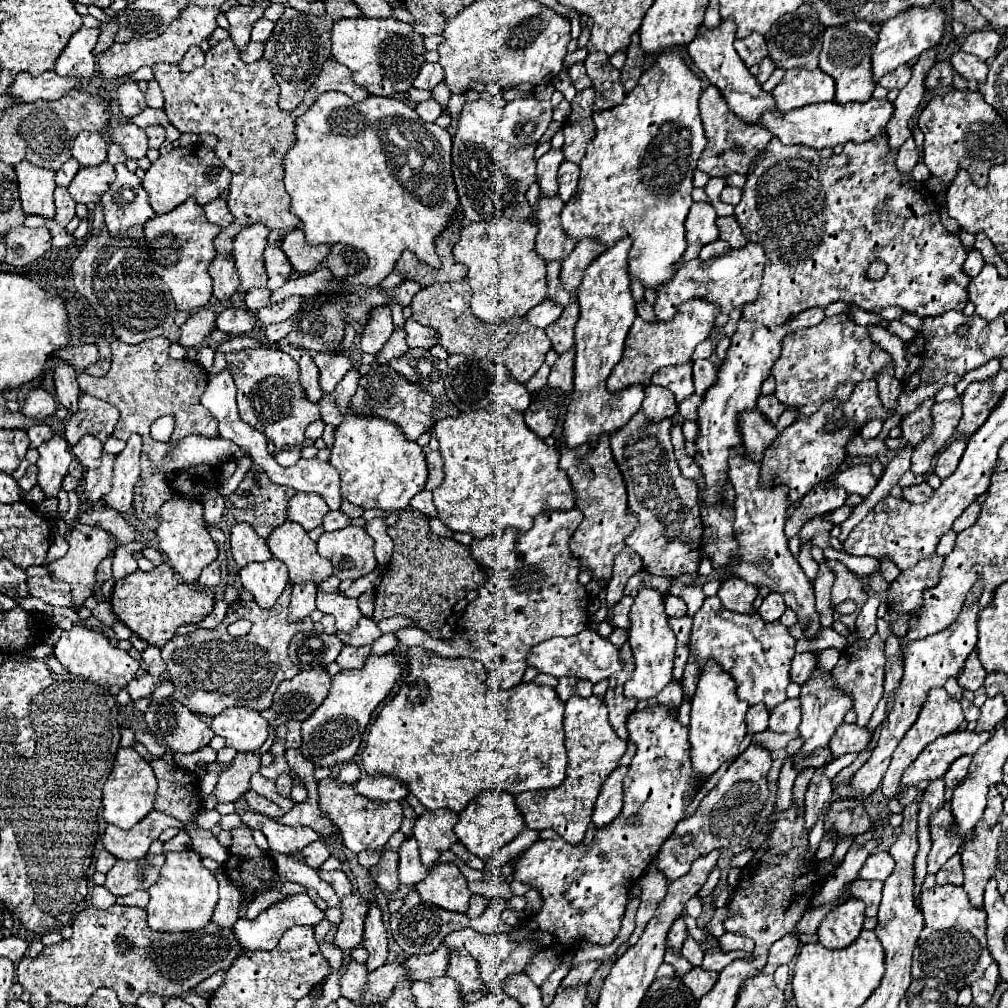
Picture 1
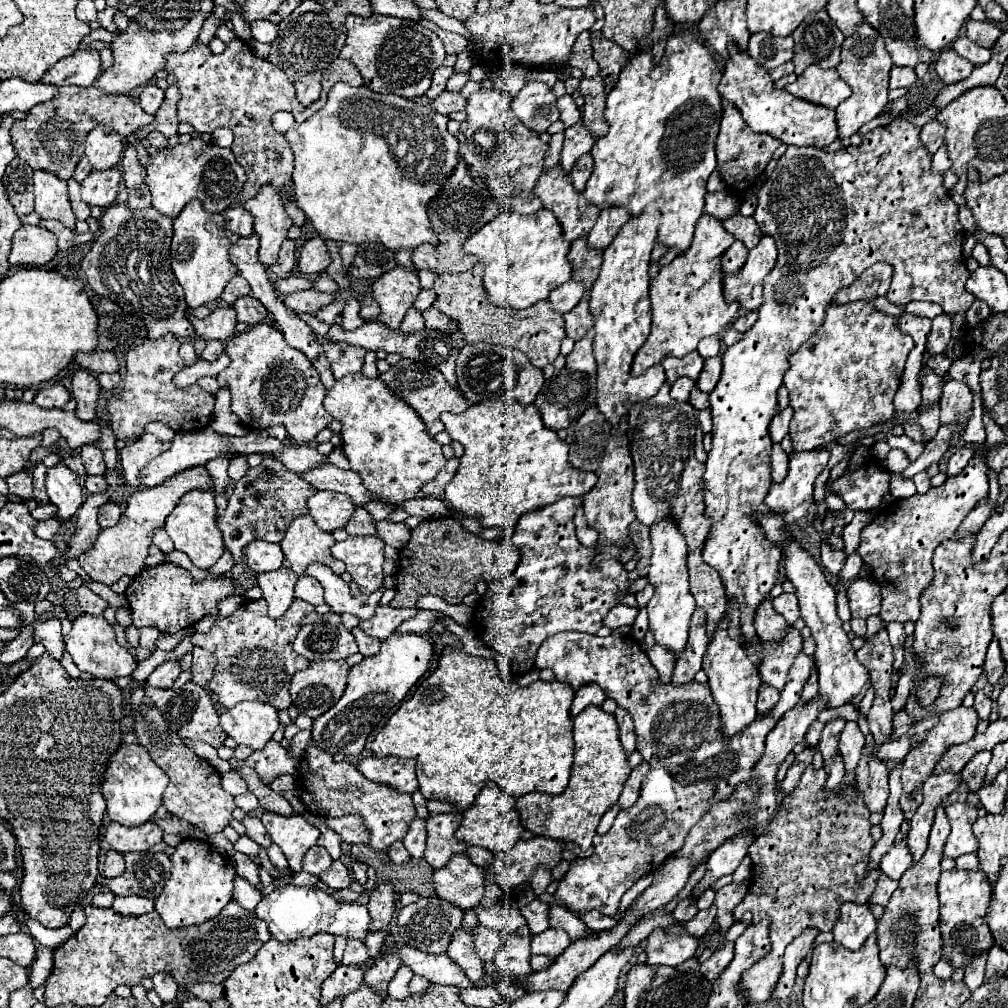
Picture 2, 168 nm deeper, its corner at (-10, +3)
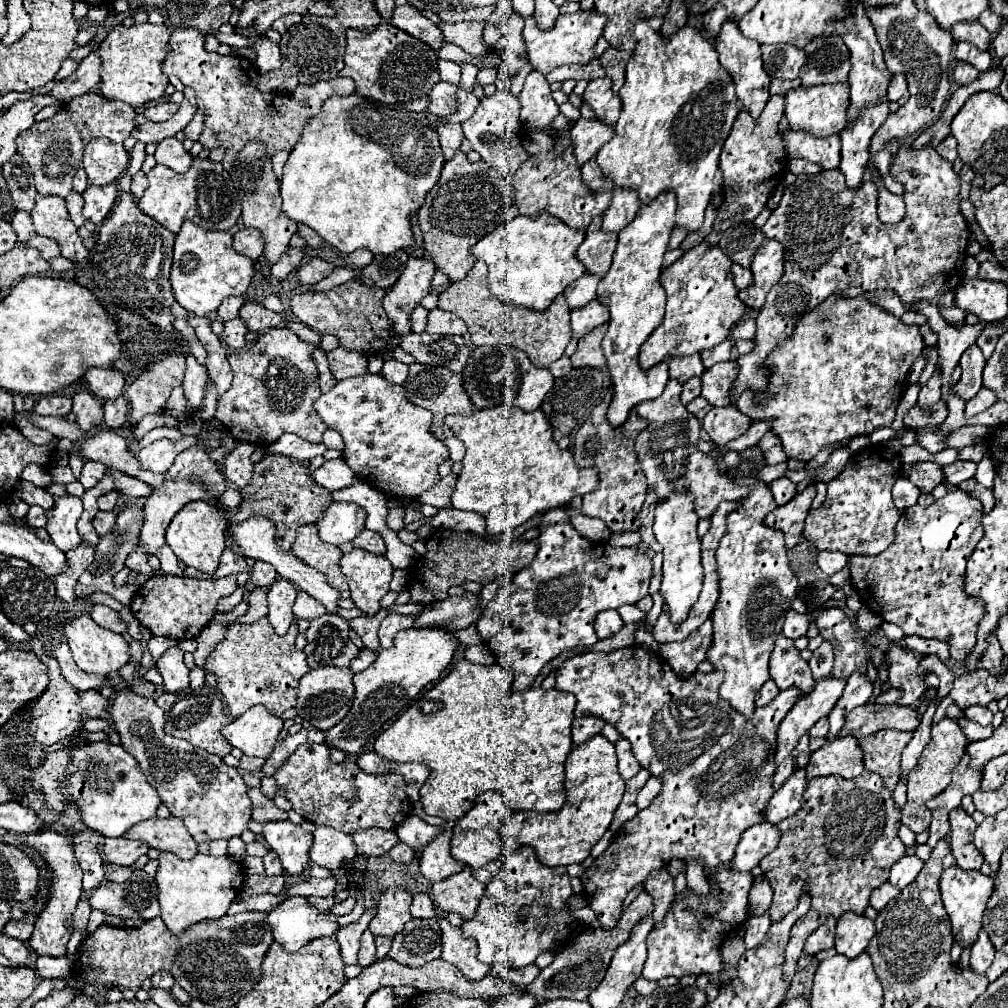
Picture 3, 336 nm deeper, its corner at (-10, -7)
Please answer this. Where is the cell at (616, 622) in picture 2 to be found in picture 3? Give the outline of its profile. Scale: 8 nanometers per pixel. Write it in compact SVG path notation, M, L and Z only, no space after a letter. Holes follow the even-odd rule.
M604 610L596 616L596 634L598 638L610 638L624 626L620 614L616 610Z

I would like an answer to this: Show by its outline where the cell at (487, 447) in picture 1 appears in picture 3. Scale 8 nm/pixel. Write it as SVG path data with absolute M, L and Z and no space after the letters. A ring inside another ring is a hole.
M494 406L478 410L472 416L448 416L446 424L454 430L456 438L466 444L466 456L452 494L452 506L484 516L488 534L510 532L528 522L540 510L566 506L574 496L584 496L598 486L598 472L594 468L578 468L574 456L554 442L554 430L542 410L524 412L516 406Z

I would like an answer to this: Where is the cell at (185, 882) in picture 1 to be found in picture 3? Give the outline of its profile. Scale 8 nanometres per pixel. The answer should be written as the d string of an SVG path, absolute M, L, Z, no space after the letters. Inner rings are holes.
M162 852L158 856L156 872L160 918L172 934L180 934L190 924L220 918L226 914L228 906L238 896L244 876L244 868L238 862L230 860L230 856L216 858L208 854L196 854L190 860L182 860L176 854Z

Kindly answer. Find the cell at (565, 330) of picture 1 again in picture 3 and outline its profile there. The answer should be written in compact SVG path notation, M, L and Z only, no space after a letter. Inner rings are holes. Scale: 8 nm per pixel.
M592 300L586 306L572 310L574 338L578 338L578 340L584 338L588 332L592 332L596 326L600 326L600 324L604 324L608 320L610 320L608 308L604 304L600 304L598 300Z

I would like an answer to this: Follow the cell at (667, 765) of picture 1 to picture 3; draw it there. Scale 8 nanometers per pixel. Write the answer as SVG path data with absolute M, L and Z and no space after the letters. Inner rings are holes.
M638 644L612 652L586 652L568 658L556 670L556 690L572 692L576 696L574 714L598 716L612 724L618 734L632 744L632 752L640 766L664 784L662 794L626 822L606 852L582 874L588 906L596 912L602 930L616 928L626 894L636 884L642 884L650 872L660 870L674 858L690 860L700 856L704 858L704 870L714 870L718 864L734 858L742 832L764 820L764 808L774 794L772 774L776 772L776 730L788 710L796 704L798 690L784 690L768 706L756 706L754 716L748 720L720 698L718 688L722 678L722 670L710 674L694 672L688 678L678 678L666 660Z

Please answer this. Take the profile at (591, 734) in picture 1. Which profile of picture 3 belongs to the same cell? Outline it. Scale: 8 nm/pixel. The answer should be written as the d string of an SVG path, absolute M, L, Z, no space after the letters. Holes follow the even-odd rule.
M600 734L574 748L566 760L564 770L566 802L558 812L514 812L500 828L502 838L514 838L516 844L532 846L538 860L548 868L584 862L594 844L608 830L614 810L618 808L624 794L624 780L618 774L614 744Z

